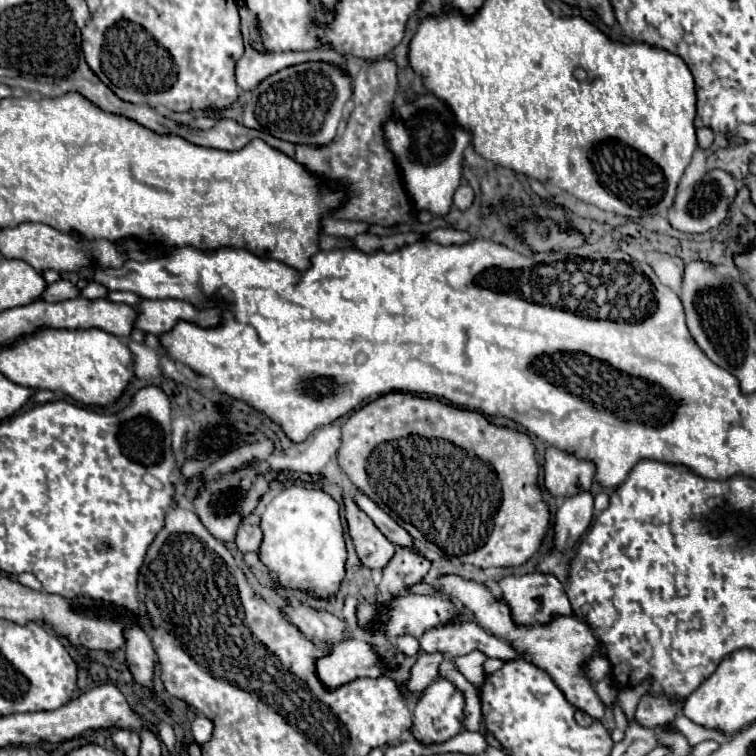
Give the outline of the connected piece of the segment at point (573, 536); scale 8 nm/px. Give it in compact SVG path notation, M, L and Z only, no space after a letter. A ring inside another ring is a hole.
M590 492L566 498L554 518L554 548L562 554L568 554L590 526L592 514L594 498Z

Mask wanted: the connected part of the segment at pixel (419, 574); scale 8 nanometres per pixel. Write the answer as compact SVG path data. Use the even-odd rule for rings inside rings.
M396 546L394 558L386 564L382 582L378 584L376 602L392 602L400 594L408 594L408 590L418 584L426 572L430 570L430 560L418 556L418 548L402 548Z

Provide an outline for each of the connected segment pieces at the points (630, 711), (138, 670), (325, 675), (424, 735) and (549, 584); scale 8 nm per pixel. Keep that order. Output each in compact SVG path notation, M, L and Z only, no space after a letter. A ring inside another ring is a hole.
M644 682L644 684L640 684L640 686L630 688L630 690L624 690L624 692L620 692L620 694L616 696L616 702L614 702L614 704L624 712L624 716L626 716L630 722L634 722L634 710L636 710L640 698L646 694L648 686L650 686L650 682Z
M132 628L126 632L126 660L128 668L134 676L134 682L142 688L152 690L154 680L154 664L156 664L156 652L150 642L150 638L144 634L142 628Z
M362 638L334 644L324 658L316 658L316 676L324 686L328 686L328 690L336 690L336 686L344 686L344 682L352 682L362 676L378 678L380 674L382 668L378 666L376 654Z
M436 678L418 698L414 706L414 722L412 722L412 736L418 742L424 742L426 746L430 744L440 744L446 742L448 738L456 736L462 730L462 708L464 708L464 696L446 680L446 678Z
M526 574L526 576L506 576L498 580L502 590L500 600L508 604L512 622L516 626L534 626L534 624L548 624L554 616L572 616L570 600L562 588L562 584L550 574Z

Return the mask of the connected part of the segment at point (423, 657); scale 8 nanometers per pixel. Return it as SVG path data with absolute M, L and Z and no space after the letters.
M420 654L410 670L406 690L410 694L420 694L420 690L424 690L424 686L428 686L428 682L432 682L432 678L438 676L438 666L442 660L442 654Z

